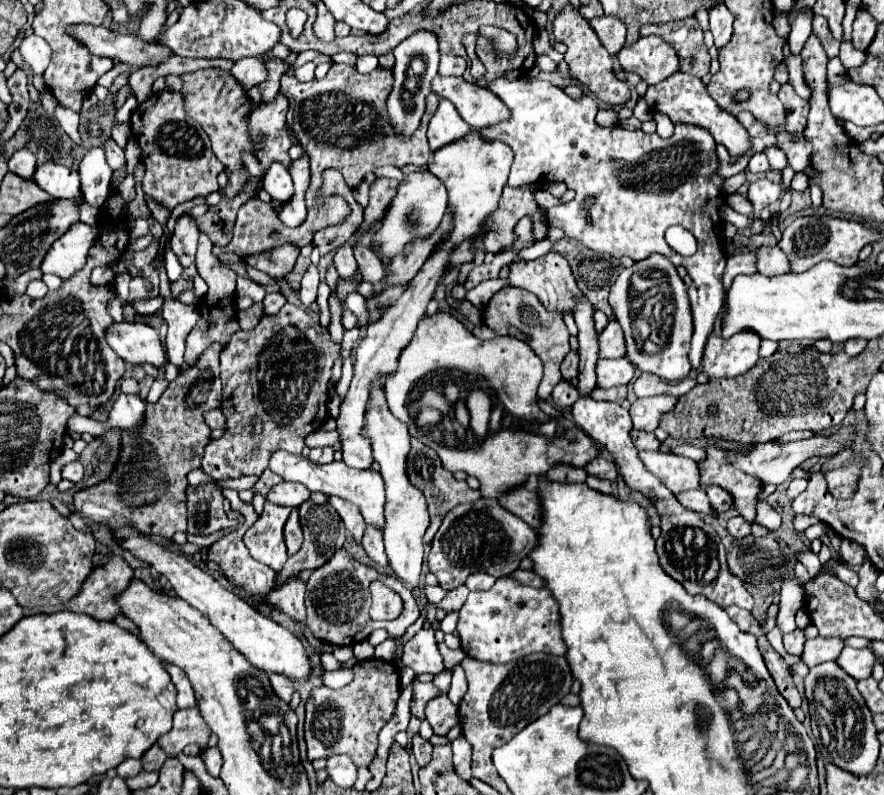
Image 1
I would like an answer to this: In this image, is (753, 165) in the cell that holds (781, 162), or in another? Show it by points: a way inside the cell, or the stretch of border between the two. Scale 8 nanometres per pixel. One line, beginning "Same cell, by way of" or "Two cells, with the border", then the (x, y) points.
Two cells, with the border (764, 151), (768, 158), (771, 171)

